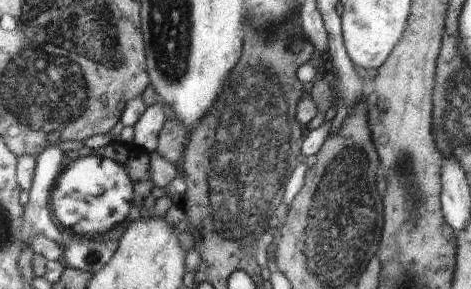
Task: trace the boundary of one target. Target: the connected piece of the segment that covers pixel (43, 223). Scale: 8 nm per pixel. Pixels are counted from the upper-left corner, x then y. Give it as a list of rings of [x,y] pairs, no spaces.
[[[49,146],[43,152],[41,151],[36,156],[36,166],[34,170],[33,184],[31,190],[29,190],[27,208],[26,208],[26,228],[23,231],[23,236],[27,236],[27,240],[23,240],[23,247],[29,247],[29,240],[33,238],[33,234],[45,234],[49,240],[57,243],[60,247],[69,244],[73,239],[73,234],[69,232],[63,232],[58,226],[51,220],[50,206],[51,196],[54,192],[55,185],[59,176],[63,174],[66,169],[63,164],[64,157],[67,156],[66,152],[63,152],[61,148],[55,146]]]

